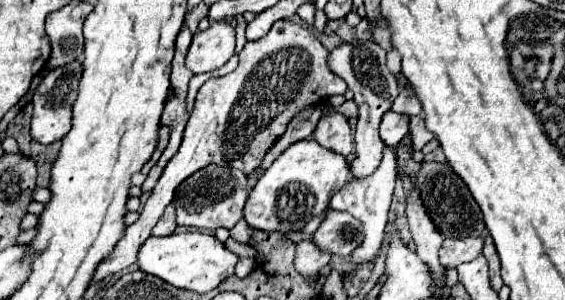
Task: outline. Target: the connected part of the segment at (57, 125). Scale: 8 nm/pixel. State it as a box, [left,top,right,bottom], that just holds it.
[31,60,83,144]

